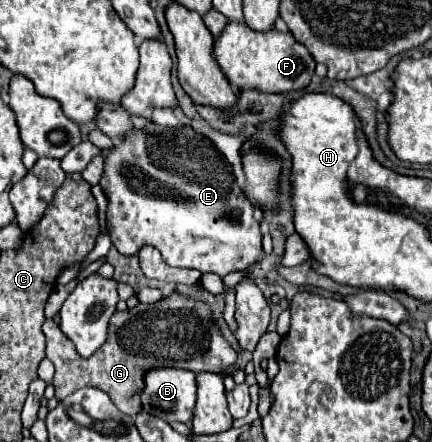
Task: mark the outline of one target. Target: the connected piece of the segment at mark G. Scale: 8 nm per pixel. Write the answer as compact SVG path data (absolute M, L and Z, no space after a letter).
M176 292L156 304L138 304L132 310L114 312L110 318L110 334L106 344L102 344L102 348L86 360L78 356L74 344L64 336L54 320L46 318L42 332L46 336L46 356L56 368L52 384L58 400L64 400L78 388L94 386L106 392L118 410L128 416L136 416L142 410L140 392L144 390L144 372L148 368L170 366L190 370L194 374L224 374L236 362L236 352L212 324L208 306Z

